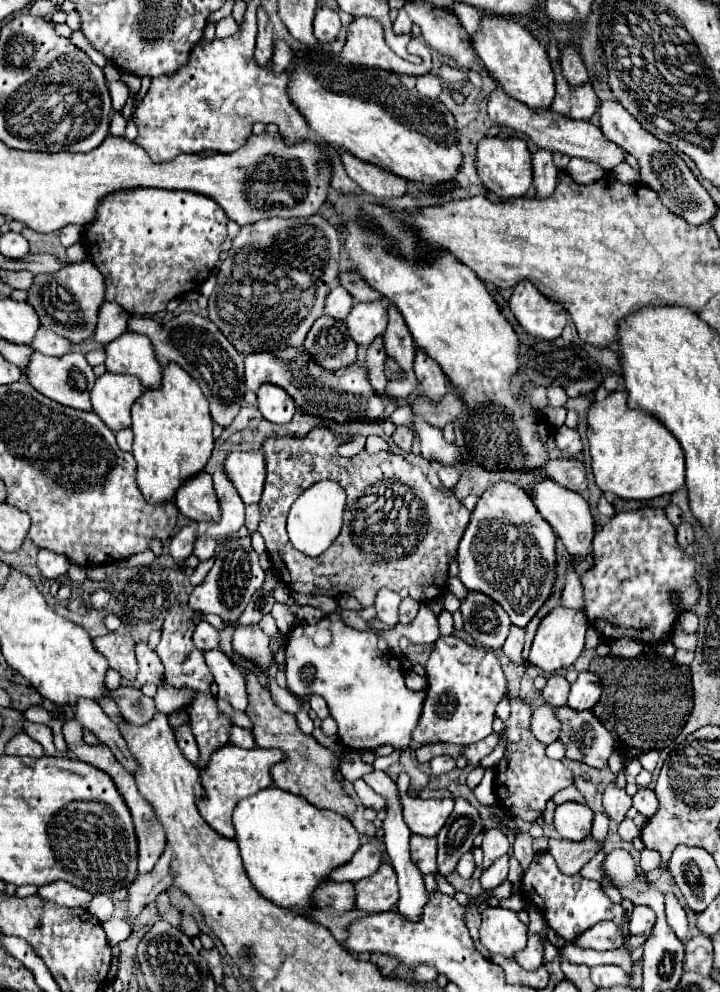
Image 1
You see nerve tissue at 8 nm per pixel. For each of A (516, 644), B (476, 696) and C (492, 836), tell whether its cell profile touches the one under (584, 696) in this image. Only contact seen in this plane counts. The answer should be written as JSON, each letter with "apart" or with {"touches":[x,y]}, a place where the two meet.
{"A":"apart","B":"apart","C":"apart"}

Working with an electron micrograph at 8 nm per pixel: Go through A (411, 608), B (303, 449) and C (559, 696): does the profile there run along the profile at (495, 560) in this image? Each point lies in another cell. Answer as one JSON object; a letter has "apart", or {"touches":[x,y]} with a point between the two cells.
{"A":"apart","B":{"touches":[462,535]},"C":"apart"}

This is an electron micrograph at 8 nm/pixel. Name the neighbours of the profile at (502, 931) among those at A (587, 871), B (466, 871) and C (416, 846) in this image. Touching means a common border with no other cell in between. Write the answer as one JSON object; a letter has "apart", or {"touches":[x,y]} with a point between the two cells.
{"A":"apart","B":"apart","C":"apart"}

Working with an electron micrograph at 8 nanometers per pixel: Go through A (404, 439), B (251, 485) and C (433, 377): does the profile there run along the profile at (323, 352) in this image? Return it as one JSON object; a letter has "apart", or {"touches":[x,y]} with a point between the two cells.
{"A":"apart","B":"apart","C":"apart"}

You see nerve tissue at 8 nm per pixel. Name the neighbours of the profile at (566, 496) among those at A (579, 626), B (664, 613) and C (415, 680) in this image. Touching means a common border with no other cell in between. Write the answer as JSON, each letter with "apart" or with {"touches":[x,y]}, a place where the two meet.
{"A":"apart","B":{"touches":[593,538]},"C":"apart"}

